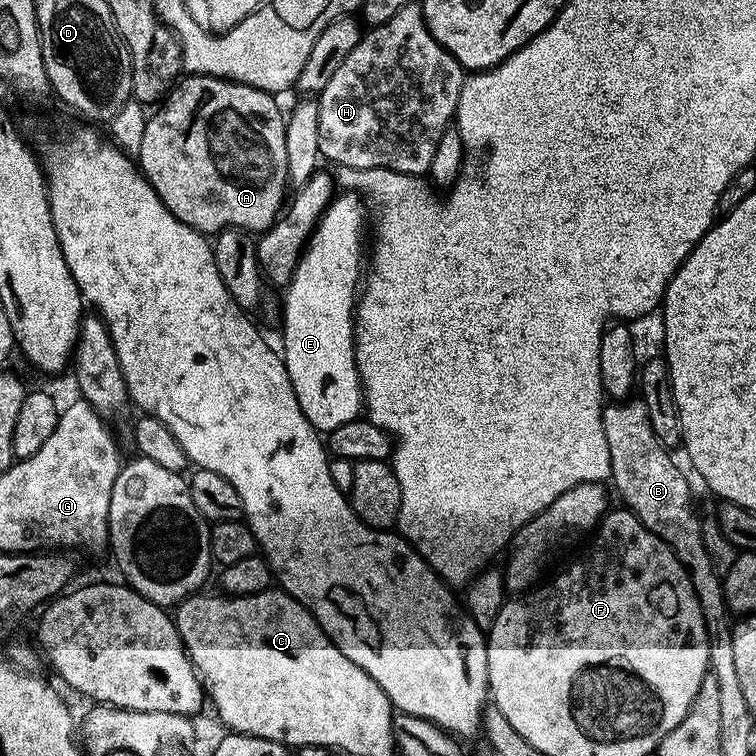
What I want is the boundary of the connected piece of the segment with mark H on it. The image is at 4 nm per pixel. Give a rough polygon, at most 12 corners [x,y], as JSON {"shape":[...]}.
{"shape":[[423,7],[368,28],[318,94],[348,170],[428,171],[466,69]]}

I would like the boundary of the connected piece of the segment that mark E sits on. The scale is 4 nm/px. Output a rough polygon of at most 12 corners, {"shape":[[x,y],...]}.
{"shape":[[337,195],[283,289],[282,359],[321,434],[364,406],[366,204]]}

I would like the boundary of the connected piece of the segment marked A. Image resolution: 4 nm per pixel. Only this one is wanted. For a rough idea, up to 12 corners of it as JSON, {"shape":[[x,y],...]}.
{"shape":[[188,74],[138,167],[201,234],[276,223],[290,188],[273,93]]}

